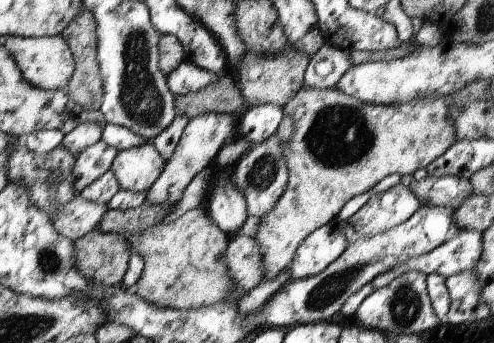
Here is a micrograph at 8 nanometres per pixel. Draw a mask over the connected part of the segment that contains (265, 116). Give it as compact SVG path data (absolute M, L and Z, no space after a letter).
M266 103L249 108L238 117L239 130L253 146L268 140L278 130L283 119L281 107Z

